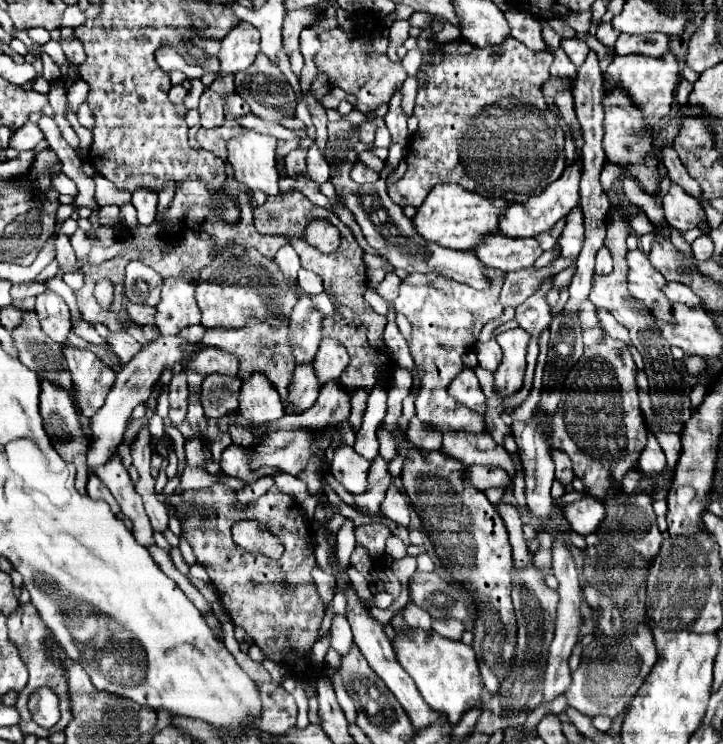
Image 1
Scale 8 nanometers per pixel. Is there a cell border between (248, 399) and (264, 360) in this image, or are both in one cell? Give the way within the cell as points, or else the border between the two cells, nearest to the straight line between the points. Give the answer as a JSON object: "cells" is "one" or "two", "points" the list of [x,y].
{"cells":"two","points":[[242,381],[249,379],[250,375],[256,373],[264,374],[265,378],[268,378],[269,382],[273,383],[280,396]]}

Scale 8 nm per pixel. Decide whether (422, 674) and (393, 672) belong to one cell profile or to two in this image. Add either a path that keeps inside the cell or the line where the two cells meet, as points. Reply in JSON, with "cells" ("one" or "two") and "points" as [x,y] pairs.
{"cells":"two","points":[[393,642],[392,645],[394,646],[397,660],[407,671],[407,674],[413,678],[425,702],[432,706],[433,710],[444,712],[447,719]]}

